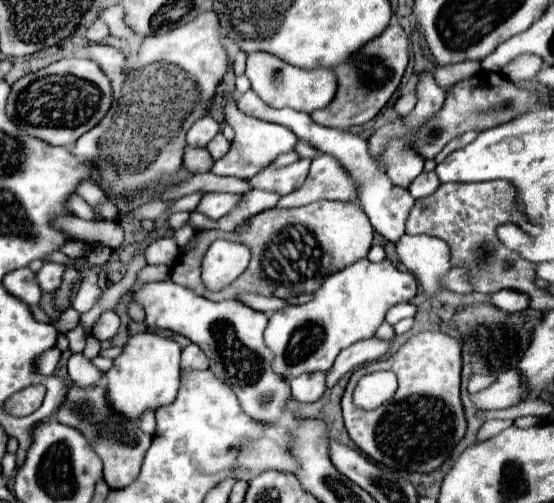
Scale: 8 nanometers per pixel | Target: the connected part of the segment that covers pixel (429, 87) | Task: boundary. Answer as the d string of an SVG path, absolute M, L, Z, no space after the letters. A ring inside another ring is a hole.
M424 70L418 74L418 84L416 84L416 108L412 110L410 116L406 116L406 120L412 126L420 126L424 124L424 120L428 120L432 114L436 114L436 110L440 108L440 104L444 104L444 90L438 86L438 82L434 80L434 74Z

